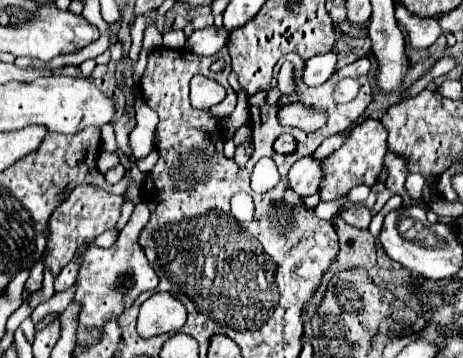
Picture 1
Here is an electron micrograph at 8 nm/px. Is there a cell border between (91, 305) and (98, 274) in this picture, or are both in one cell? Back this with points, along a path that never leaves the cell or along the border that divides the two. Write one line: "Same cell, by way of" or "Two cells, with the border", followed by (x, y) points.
Same cell, by way of (96, 290)

